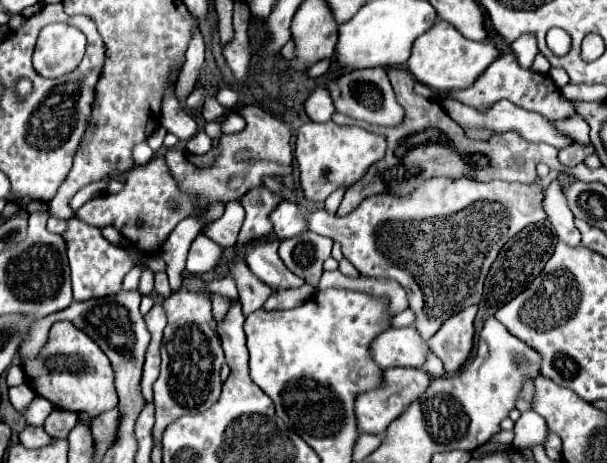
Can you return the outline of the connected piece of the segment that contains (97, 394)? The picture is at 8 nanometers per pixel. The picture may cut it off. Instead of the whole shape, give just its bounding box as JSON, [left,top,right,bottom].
[23,322,117,418]

